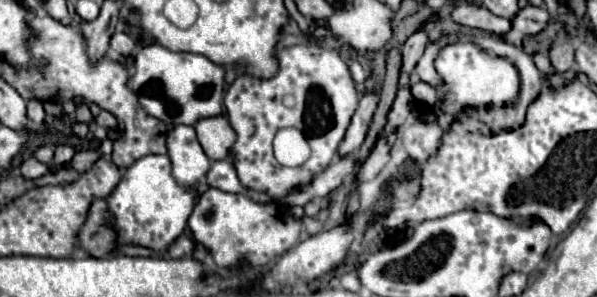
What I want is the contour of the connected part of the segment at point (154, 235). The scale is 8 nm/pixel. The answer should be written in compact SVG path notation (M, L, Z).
M149 154L139 162L131 164L115 190L105 198L107 208L113 216L113 230L117 244L135 244L155 250L159 256L167 256L169 246L187 228L187 218L195 206L195 194L183 190L171 178L171 162L167 156Z

